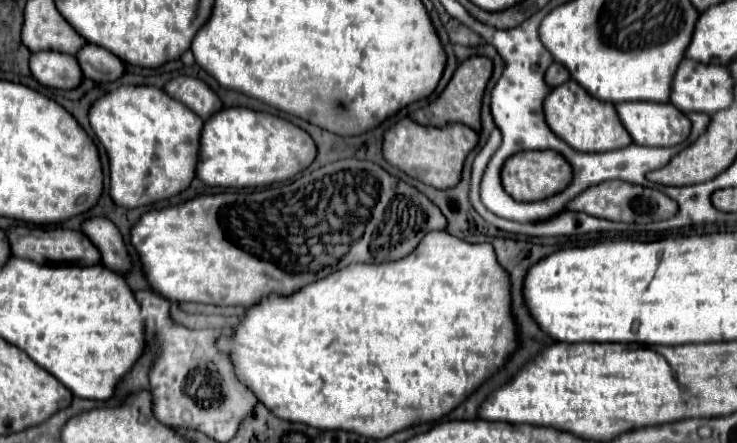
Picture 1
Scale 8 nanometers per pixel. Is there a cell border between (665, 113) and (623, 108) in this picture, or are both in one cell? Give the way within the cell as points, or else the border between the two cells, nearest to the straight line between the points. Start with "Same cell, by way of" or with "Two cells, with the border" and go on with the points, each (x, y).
Same cell, by way of (650, 110)

